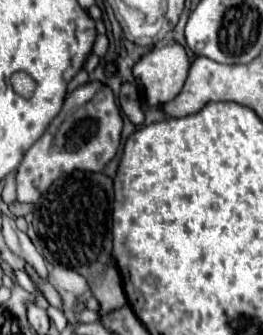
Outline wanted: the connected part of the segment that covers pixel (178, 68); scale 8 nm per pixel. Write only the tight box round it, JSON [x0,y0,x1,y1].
[132,41,188,105]

